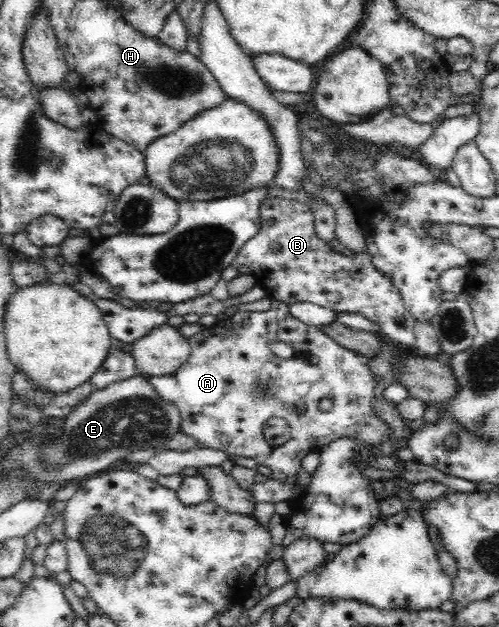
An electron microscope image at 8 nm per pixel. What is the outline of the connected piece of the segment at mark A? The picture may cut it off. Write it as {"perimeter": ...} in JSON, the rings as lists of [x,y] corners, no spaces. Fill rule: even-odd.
{"perimeter":[[[272,300],[269,311],[254,313],[238,310],[232,317],[220,316],[215,325],[189,337],[188,345],[191,353],[187,363],[183,363],[173,374],[157,377],[137,373],[135,377],[147,381],[149,388],[155,390],[161,399],[177,406],[180,433],[195,439],[197,449],[221,450],[229,457],[251,457],[257,464],[269,467],[269,479],[296,486],[303,458],[314,451],[320,453],[323,447],[339,438],[355,438],[358,441],[360,449],[354,463],[361,469],[368,467],[370,460],[378,456],[377,449],[373,448],[380,448],[384,440],[393,439],[391,427],[374,411],[374,401],[377,399],[375,387],[379,381],[370,370],[371,358],[343,348],[317,326],[300,323],[289,314],[285,303]],[[277,340],[291,345],[293,355],[290,359],[281,359],[269,350],[269,343]],[[323,397],[333,401],[334,407],[329,412],[323,412],[317,406]],[[272,417],[285,419],[291,427],[291,439],[280,447],[271,447],[265,441],[266,423]]]}

